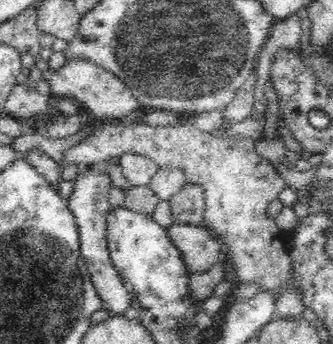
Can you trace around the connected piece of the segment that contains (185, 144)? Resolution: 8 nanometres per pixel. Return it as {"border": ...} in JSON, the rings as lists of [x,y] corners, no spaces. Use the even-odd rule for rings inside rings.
{"border":[[[130,119],[128,120],[121,120],[118,121],[116,125],[111,125],[110,127],[107,127],[104,131],[98,132],[97,134],[94,134],[93,136],[90,136],[87,140],[84,140],[84,143],[78,144],[74,149],[68,150],[67,156],[66,156],[66,162],[68,163],[78,163],[81,165],[81,167],[85,167],[87,164],[96,164],[96,165],[105,165],[106,162],[109,162],[111,158],[117,158],[118,156],[121,156],[123,152],[138,152],[139,154],[143,154],[145,156],[149,156],[149,158],[152,158],[160,167],[161,166],[167,166],[167,164],[171,165],[177,165],[179,167],[182,166],[182,168],[186,168],[186,182],[185,186],[179,191],[175,193],[175,196],[172,196],[170,198],[170,207],[173,214],[173,222],[181,223],[184,222],[185,224],[197,224],[201,225],[203,224],[205,227],[210,228],[215,234],[217,234],[221,239],[223,239],[223,243],[225,243],[225,246],[227,250],[225,251],[224,256],[226,259],[225,261],[229,261],[229,264],[231,265],[232,270],[232,280],[235,282],[243,282],[247,280],[259,280],[259,278],[264,278],[264,281],[262,282],[262,290],[278,290],[278,292],[281,292],[283,288],[285,288],[285,280],[291,276],[291,273],[289,273],[289,270],[291,270],[291,265],[289,265],[289,262],[291,262],[291,259],[289,259],[289,256],[287,253],[285,253],[285,249],[282,248],[283,246],[283,240],[279,240],[281,238],[281,229],[276,225],[274,222],[274,219],[269,216],[268,214],[268,206],[269,203],[272,200],[275,200],[278,198],[279,192],[285,188],[286,183],[283,178],[279,175],[279,169],[271,163],[271,160],[269,158],[263,158],[259,152],[255,149],[255,140],[252,138],[247,138],[246,136],[243,136],[242,134],[237,134],[237,136],[228,136],[225,135],[223,137],[212,135],[211,133],[208,133],[207,131],[201,130],[194,122],[190,121],[186,124],[182,124],[181,122],[178,124],[173,125],[148,125],[148,124],[141,124],[136,119]]]}

